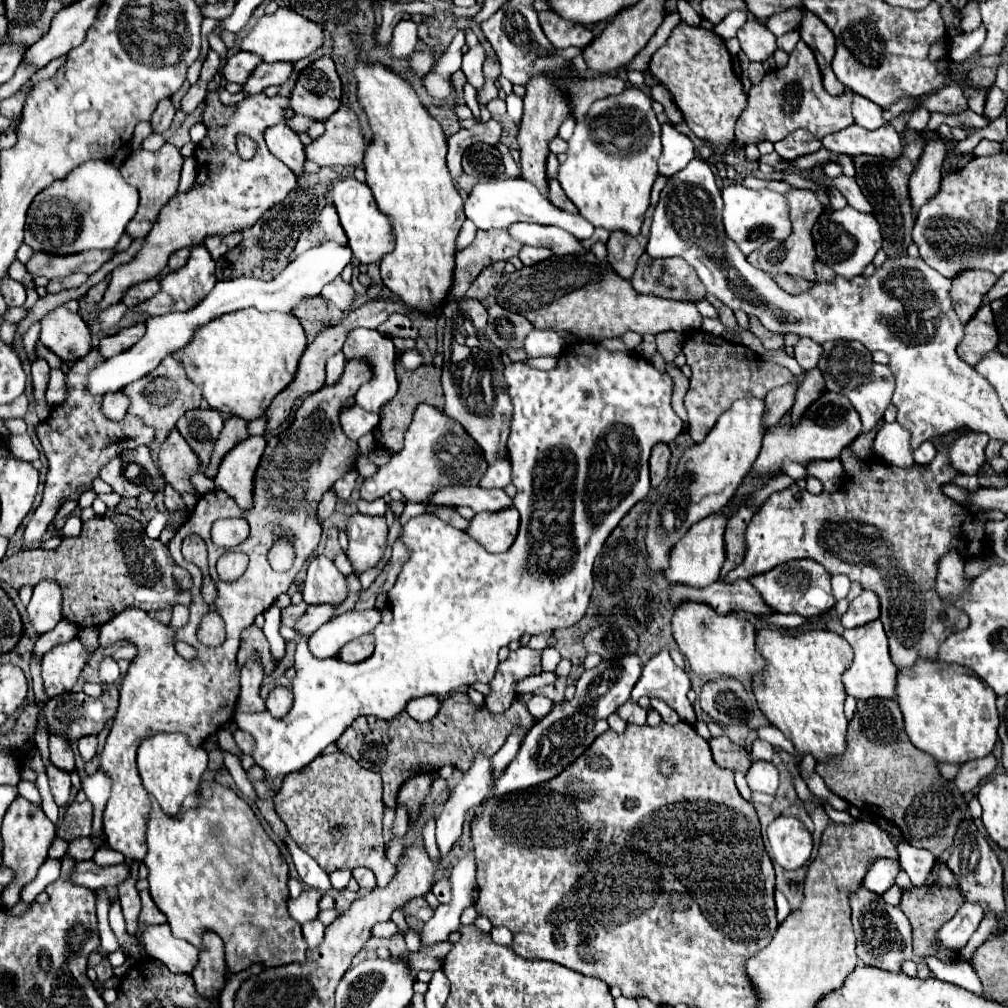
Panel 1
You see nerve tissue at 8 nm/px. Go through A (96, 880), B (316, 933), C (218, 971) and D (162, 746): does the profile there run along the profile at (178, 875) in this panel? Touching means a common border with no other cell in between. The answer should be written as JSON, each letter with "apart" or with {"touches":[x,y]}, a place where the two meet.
{"A":"apart","B":{"touches":[303,937]},"C":{"touches":[214,933]},"D":{"touches":[166,812]}}

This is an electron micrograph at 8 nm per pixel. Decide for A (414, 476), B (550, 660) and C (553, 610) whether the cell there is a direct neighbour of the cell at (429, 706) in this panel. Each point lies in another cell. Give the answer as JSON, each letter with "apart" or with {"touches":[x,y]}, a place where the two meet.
{"A":"apart","B":"apart","C":{"touches":[420,696]}}

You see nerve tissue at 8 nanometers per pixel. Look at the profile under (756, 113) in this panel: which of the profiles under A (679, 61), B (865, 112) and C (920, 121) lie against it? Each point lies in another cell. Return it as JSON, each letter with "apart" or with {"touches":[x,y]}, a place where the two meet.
{"A":{"touches":[738,116]},"B":{"touches":[851,108]},"C":"apart"}

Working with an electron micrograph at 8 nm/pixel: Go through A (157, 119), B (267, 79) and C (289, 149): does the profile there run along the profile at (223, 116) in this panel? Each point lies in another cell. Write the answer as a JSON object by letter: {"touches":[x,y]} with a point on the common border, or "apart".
{"A":"apart","B":{"touches":[254,94]},"C":{"touches":[271,151]}}

